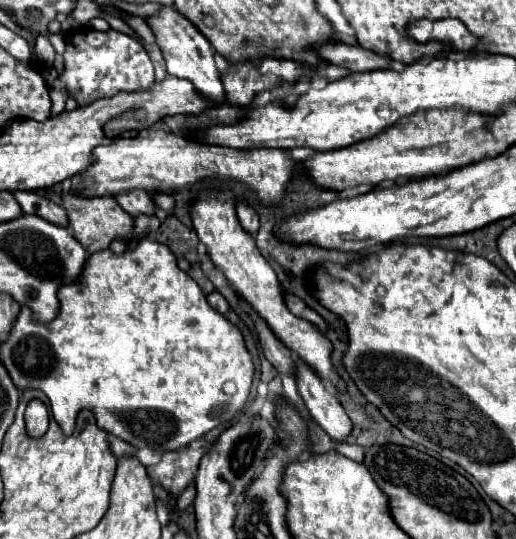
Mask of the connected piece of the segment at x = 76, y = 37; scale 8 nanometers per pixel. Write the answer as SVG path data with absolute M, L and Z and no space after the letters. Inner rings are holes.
M87 26L73 30L65 36L63 60L65 68L59 74L59 80L65 84L69 98L75 98L79 106L87 106L99 98L109 98L119 92L147 90L155 84L153 64L147 50L131 36L117 30L99 32Z

